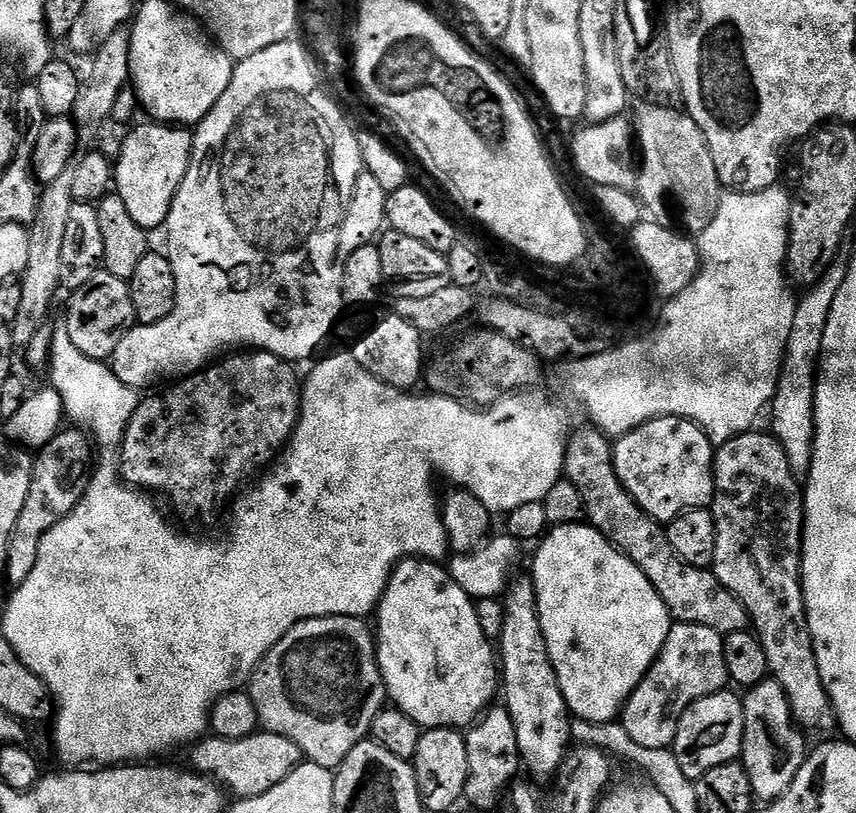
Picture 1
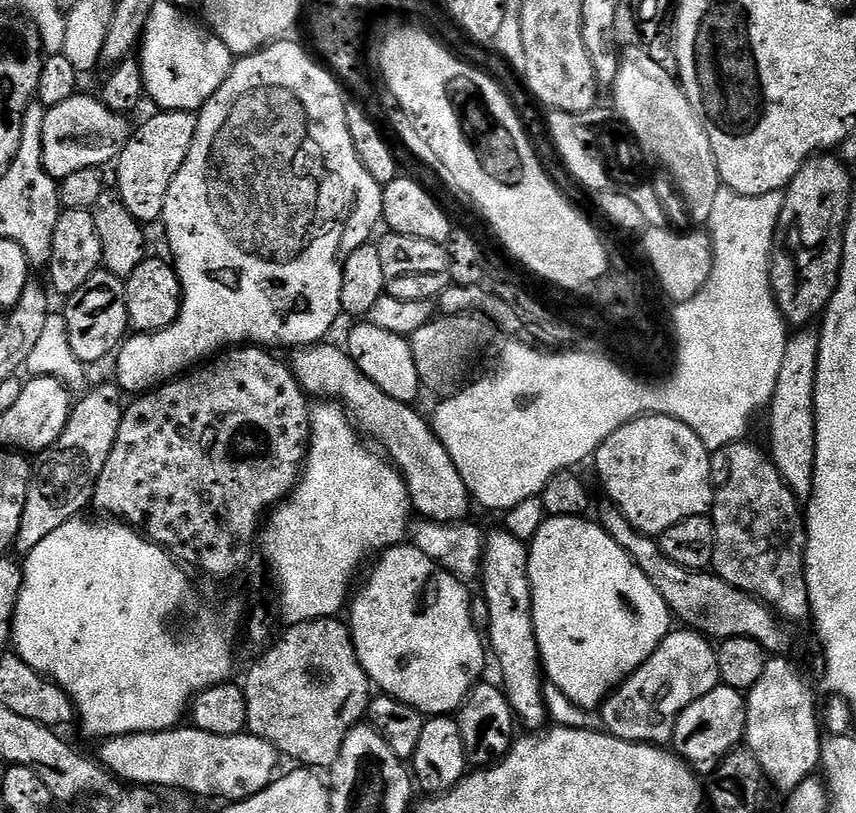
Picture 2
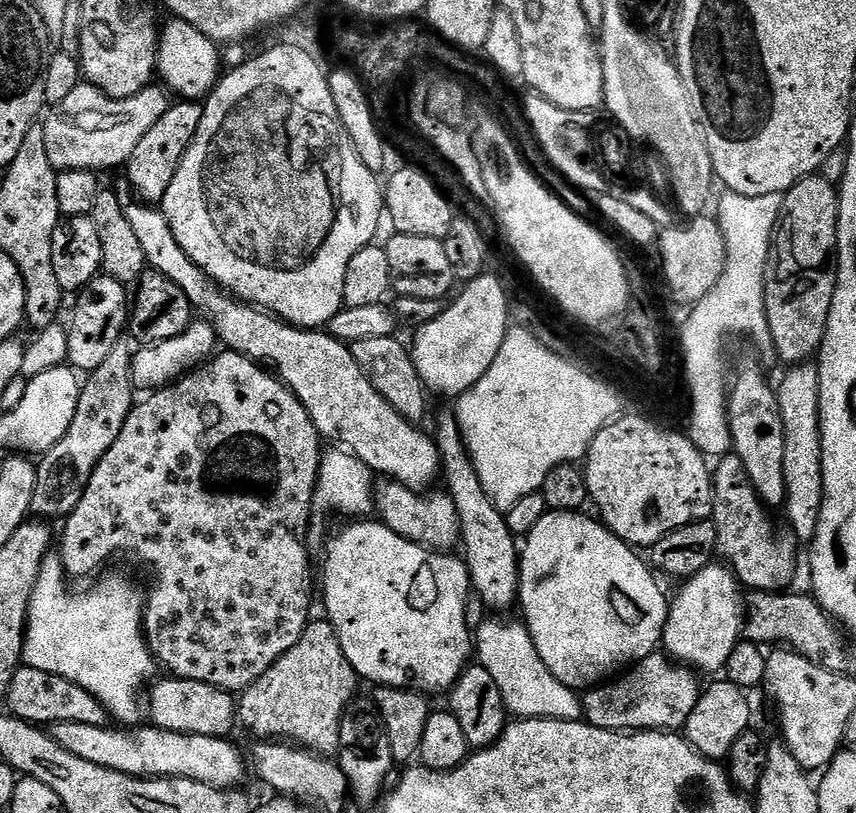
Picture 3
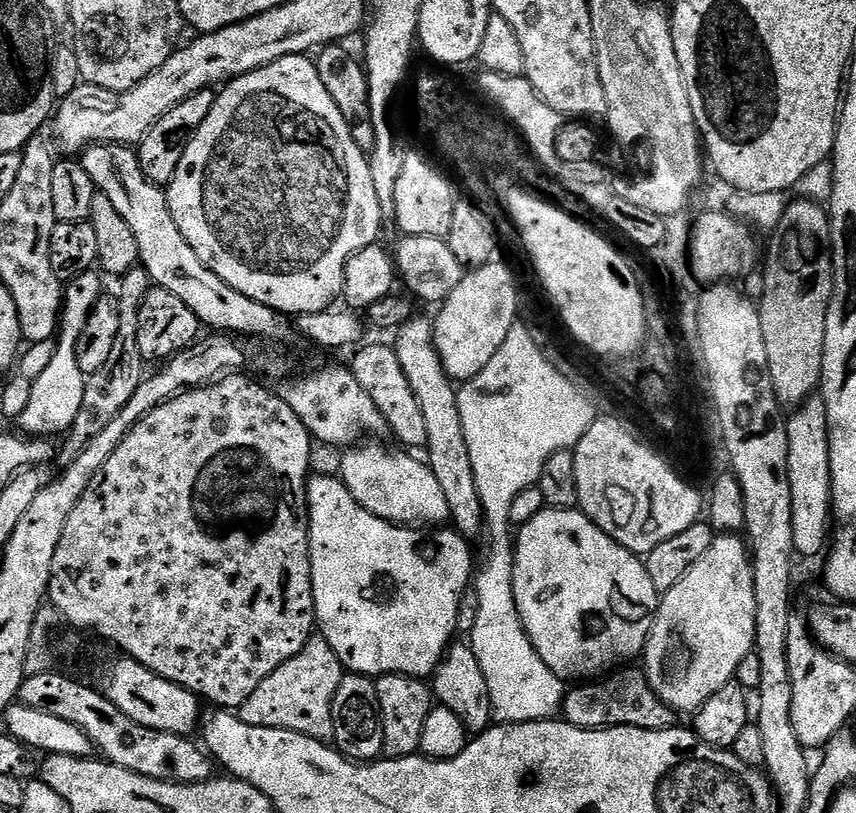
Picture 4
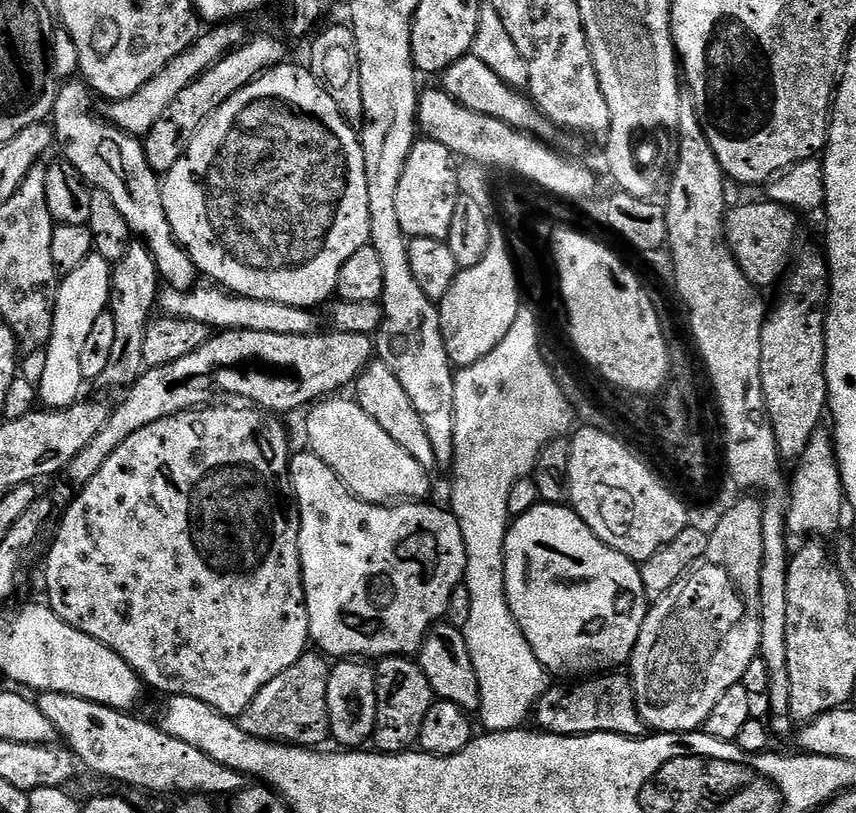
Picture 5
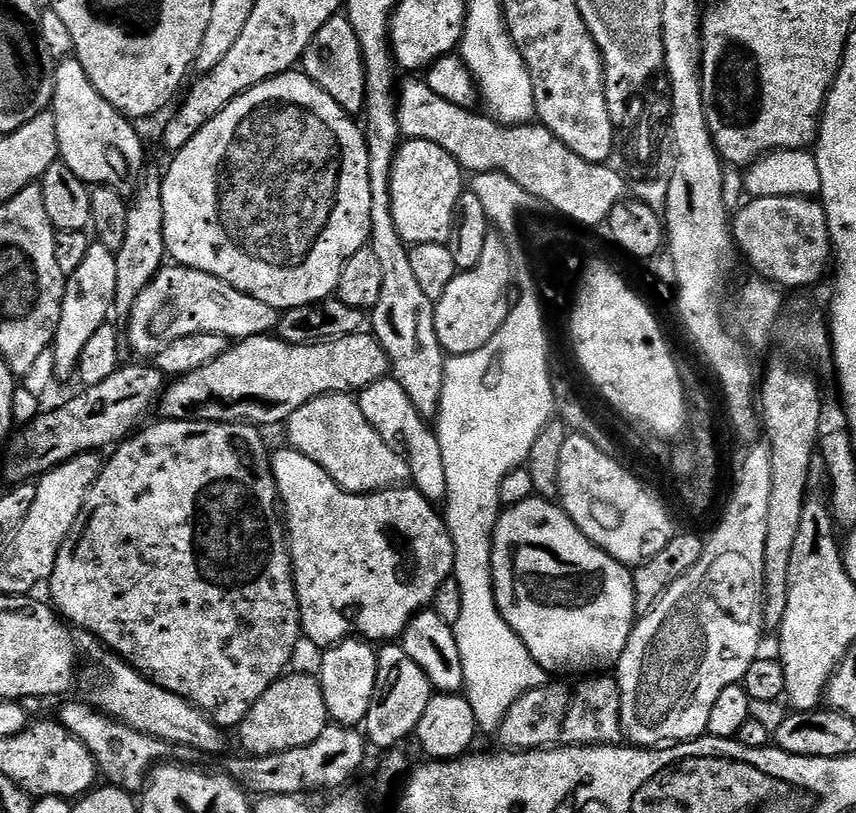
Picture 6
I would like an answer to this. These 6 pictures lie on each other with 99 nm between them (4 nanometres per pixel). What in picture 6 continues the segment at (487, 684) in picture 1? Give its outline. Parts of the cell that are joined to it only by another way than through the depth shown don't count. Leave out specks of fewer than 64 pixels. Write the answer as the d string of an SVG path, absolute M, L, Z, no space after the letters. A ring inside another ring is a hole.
M283 446L271 453L270 463L272 474L276 479L276 489L280 492L280 502L282 505L282 516L286 521L286 535L288 538L288 549L292 551L292 574L296 577L296 597L300 603L300 627L303 635L308 636L320 647L320 650L327 650L334 644L339 644L342 640L347 640L355 633L357 637L369 642L392 642L403 637L408 623L420 612L425 611L436 597L438 586L446 582L453 575L454 566L454 542L450 538L448 528L444 525L443 515L438 511L437 505L425 498L414 487L397 486L394 488L384 488L380 492L347 492L345 488L340 488L318 462L310 462L306 454L302 454L297 448Z

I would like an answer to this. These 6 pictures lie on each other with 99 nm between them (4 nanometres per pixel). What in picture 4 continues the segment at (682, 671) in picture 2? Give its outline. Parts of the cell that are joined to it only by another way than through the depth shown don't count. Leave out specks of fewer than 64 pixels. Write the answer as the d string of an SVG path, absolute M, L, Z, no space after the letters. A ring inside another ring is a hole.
M624 666L603 678L569 687L564 693L563 719L579 728L630 726L658 730L673 727L678 720L677 713L658 699L643 671L639 667L632 667L636 666Z

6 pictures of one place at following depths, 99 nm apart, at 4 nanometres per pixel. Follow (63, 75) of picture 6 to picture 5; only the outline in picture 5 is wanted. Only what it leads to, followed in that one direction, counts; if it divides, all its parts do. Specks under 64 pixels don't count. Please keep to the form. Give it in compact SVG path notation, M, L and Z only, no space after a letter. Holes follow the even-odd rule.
M64 82L59 85L56 105L52 108L51 119L54 121L55 143L58 148L60 144L61 150L64 151L61 152L63 159L72 164L74 170L78 170L81 178L92 188L106 190L106 194L110 194L114 206L118 206L122 218L126 218L133 237L139 238L150 250L150 254L160 271L161 281L169 289L187 292L197 287L196 264L188 256L188 251L176 241L176 235L170 226L170 218L166 218L166 206L162 202L161 177L152 169L150 162L146 162L143 143L137 137L131 136L129 132L124 132L120 128L115 128L113 124L109 124L107 119L101 118L99 115L97 115L98 117L92 116L91 99L93 100L93 97L83 83Z

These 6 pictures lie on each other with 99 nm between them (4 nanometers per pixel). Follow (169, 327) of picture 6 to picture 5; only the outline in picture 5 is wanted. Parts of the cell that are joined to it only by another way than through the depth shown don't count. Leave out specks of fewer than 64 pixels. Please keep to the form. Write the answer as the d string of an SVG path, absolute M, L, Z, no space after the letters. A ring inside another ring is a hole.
M197 286L187 292L175 290L161 291L158 297L158 308L165 316L176 316L180 320L193 320L207 324L212 330L258 330L266 334L294 334L311 336L317 331L316 312L286 306L286 302L266 302L245 296L235 295L219 286Z

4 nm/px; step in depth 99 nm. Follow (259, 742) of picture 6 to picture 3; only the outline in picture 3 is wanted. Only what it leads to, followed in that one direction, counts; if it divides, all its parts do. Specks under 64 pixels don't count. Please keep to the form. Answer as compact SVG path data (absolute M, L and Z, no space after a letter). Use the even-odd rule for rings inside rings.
M324 618L313 619L302 638L239 697L238 720L261 741L287 742L332 758L340 751L342 718L358 696L356 684L356 671L342 654L335 626Z

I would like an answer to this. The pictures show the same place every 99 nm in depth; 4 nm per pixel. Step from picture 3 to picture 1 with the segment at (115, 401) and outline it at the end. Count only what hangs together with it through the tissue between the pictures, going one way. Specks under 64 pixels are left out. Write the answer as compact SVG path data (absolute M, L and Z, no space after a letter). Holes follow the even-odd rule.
M68 426L57 432L45 448L35 453L30 494L26 494L26 506L22 506L22 514L18 514L18 522L14 526L8 547L6 575L12 586L24 584L26 578L34 574L42 538L50 529L58 526L58 522L62 522L62 518L66 518L66 514L70 514L74 506L78 506L82 494L86 494L94 471L92 452L94 453L94 444L89 433L79 427Z

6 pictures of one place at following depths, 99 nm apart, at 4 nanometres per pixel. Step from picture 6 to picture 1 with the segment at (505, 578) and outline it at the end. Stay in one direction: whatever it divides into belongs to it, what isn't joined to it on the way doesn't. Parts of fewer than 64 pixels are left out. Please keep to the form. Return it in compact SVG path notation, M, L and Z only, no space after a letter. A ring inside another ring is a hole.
M587 522L578 524L557 524L547 533L546 539L539 545L536 552L536 561L532 564L530 575L533 584L536 585L536 609L542 622L542 634L546 638L546 646L550 654L550 662L556 671L558 686L562 690L564 700L568 704L568 711L577 720L588 720L590 723L602 724L608 721L615 721L619 717L624 703L634 694L634 690L642 682L642 678L652 668L652 664L658 658L666 638L670 634L674 623L672 616L668 613L666 602L658 594L658 590L646 578L643 570L637 566L630 557L624 555L620 549L601 534L599 530L593 528Z

